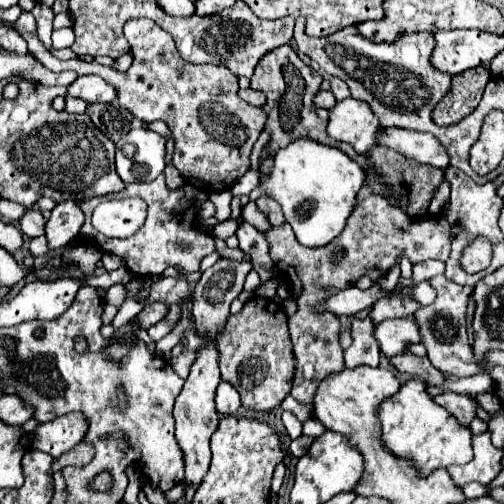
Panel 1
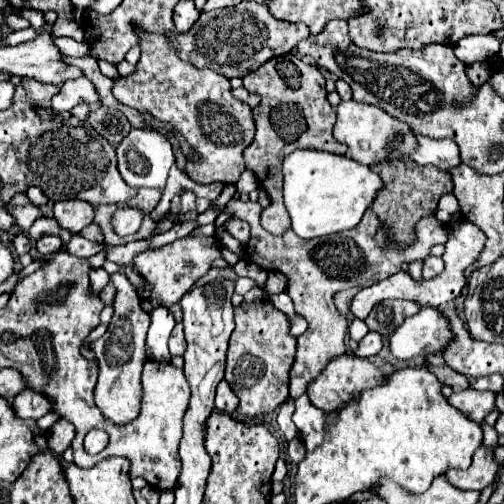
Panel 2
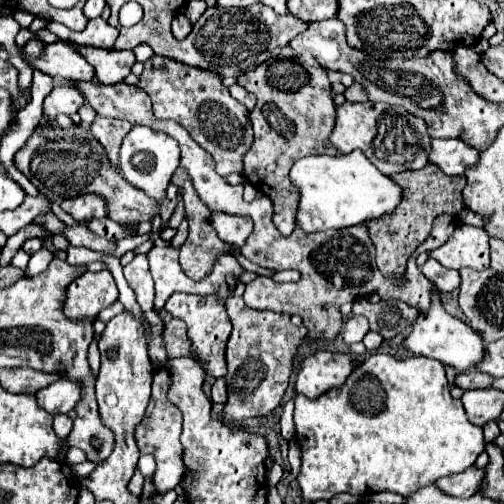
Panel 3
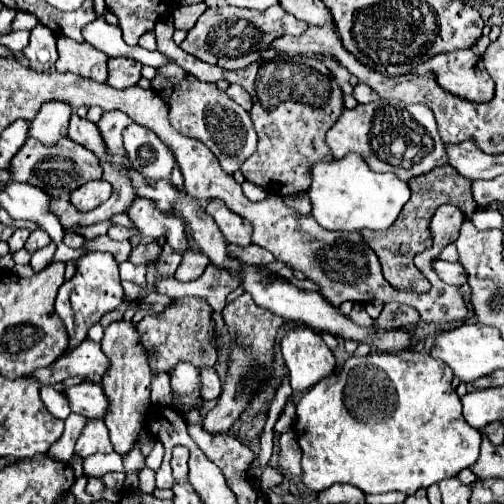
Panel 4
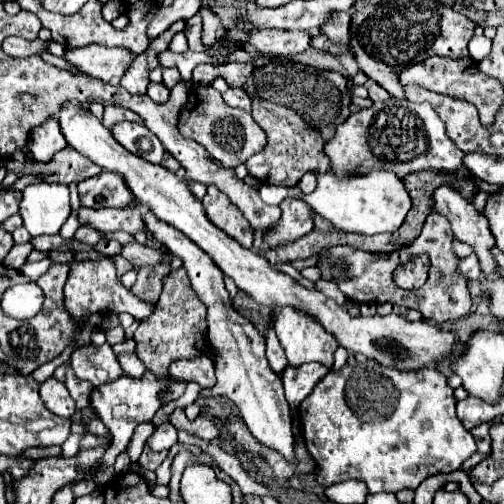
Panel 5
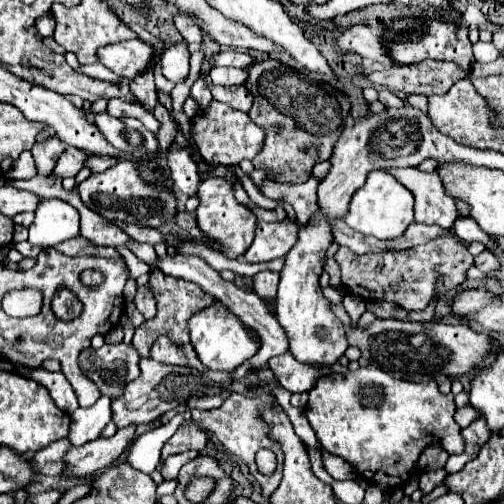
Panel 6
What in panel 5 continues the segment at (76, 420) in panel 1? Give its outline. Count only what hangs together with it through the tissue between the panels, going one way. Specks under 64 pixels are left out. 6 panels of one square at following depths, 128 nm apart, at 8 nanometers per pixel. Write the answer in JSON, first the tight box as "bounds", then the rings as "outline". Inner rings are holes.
{"bounds":[40,378,76,418],"outline":[[[48,378],[44,384],[40,384],[40,398],[42,398],[44,406],[50,412],[54,412],[56,416],[70,418],[76,412],[72,396],[68,394],[66,386],[62,382],[58,382],[56,378]]]}

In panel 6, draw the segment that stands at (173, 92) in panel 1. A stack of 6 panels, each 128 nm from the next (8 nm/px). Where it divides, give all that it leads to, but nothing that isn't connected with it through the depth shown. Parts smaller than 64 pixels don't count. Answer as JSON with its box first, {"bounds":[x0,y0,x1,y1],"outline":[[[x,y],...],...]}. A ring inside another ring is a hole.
{"bounds":[190,100,264,166],"outline":[[[212,100],[206,110],[200,110],[192,120],[190,138],[196,142],[200,154],[208,162],[238,166],[242,160],[252,160],[264,146],[264,130],[258,128],[244,112],[230,108],[218,100]]]}

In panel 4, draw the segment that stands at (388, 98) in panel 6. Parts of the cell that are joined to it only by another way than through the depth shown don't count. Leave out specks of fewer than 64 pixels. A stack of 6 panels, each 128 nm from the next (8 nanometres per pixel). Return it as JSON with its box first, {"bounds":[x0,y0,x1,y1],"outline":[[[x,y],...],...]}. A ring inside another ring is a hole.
{"bounds":[352,82,378,104],"outline":[[[358,82],[358,84],[354,86],[354,92],[352,92],[352,96],[354,96],[354,98],[360,102],[360,104],[366,104],[366,102],[378,100],[376,92],[372,92],[372,88],[370,88],[370,86],[366,86],[366,84],[362,84],[362,82]]]}

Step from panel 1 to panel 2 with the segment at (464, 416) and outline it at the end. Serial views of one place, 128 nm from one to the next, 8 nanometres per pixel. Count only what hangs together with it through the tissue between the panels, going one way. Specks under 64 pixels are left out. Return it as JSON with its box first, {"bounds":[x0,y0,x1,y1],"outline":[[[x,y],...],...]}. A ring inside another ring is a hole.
{"bounds":[448,390,494,424],"outline":[[[462,390],[462,392],[454,392],[448,402],[458,408],[468,420],[480,424],[484,420],[484,416],[494,408],[494,392],[478,392],[478,390]]]}

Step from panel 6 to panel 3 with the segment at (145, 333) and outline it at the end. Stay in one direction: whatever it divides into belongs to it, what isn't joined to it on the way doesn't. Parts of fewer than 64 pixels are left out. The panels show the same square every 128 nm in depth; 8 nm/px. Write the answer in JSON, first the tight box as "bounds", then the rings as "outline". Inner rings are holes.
{"bounds":[164,168,230,358],"outline":[[[178,168],[178,170],[174,172],[174,176],[172,176],[172,182],[174,182],[174,184],[178,186],[178,190],[180,190],[180,196],[182,196],[182,200],[184,200],[184,208],[186,208],[186,214],[188,214],[188,220],[190,220],[188,240],[180,246],[180,266],[182,266],[182,270],[184,270],[190,278],[200,280],[200,278],[204,278],[204,276],[212,270],[212,256],[218,256],[220,252],[230,252],[230,250],[228,250],[228,244],[224,244],[224,242],[218,238],[216,230],[206,222],[206,218],[210,218],[210,212],[208,212],[208,208],[204,208],[204,204],[200,204],[188,172],[186,172],[184,168]],[[172,318],[166,324],[164,330],[164,344],[170,354],[170,358],[180,358],[180,356],[190,356],[190,344],[188,344],[188,334],[184,328],[184,322],[178,318]]]}

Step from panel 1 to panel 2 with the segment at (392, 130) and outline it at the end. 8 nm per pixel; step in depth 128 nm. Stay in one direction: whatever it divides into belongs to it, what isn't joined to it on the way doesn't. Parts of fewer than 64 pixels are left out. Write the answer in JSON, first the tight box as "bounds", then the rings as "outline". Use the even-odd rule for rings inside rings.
{"bounds":[410,134,460,170],"outline":[[[416,134],[414,138],[418,142],[418,148],[414,152],[410,152],[410,158],[416,164],[420,164],[420,166],[432,164],[432,166],[444,168],[444,170],[460,164],[460,152],[458,152],[454,140],[448,140],[448,138],[434,140],[434,138],[420,136],[420,134]]]}

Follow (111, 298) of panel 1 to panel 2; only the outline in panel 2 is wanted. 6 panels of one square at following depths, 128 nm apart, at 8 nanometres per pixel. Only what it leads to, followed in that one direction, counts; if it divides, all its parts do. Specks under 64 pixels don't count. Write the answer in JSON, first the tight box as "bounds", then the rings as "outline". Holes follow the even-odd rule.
{"bounds":[88,272,150,424],"outline":[[[122,272],[112,274],[110,280],[116,286],[114,316],[108,326],[108,332],[100,336],[96,342],[90,342],[88,348],[94,352],[100,368],[100,376],[94,392],[96,406],[112,422],[128,424],[136,418],[136,412],[140,412],[140,374],[146,362],[144,344],[146,344],[146,330],[150,326],[150,314],[140,308],[138,294]]]}

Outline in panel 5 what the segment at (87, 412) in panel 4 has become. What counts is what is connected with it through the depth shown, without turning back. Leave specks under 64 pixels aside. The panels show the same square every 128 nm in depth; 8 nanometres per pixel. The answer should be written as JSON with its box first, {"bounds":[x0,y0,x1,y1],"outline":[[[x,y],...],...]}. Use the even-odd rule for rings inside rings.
{"bounds":[90,372,186,484],"outline":[[[146,372],[144,380],[128,380],[126,376],[122,376],[120,380],[110,382],[110,384],[102,384],[100,388],[94,388],[90,392],[90,408],[94,410],[98,420],[112,434],[112,444],[106,450],[106,454],[102,456],[102,470],[98,474],[94,474],[94,478],[98,482],[110,484],[114,480],[114,476],[116,476],[114,460],[120,452],[126,450],[126,444],[130,442],[134,428],[140,422],[150,422],[160,406],[168,404],[170,400],[178,400],[184,390],[186,390],[186,382],[176,382],[172,378],[170,380],[156,380],[156,376],[150,376],[150,372]]]}

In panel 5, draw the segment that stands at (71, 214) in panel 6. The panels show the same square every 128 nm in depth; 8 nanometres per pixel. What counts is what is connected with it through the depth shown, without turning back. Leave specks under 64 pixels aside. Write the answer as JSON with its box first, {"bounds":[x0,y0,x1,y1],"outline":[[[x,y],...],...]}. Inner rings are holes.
{"bounds":[18,184,70,236],"outline":[[[30,184],[22,190],[18,214],[32,236],[58,234],[70,216],[70,190],[64,184]]]}

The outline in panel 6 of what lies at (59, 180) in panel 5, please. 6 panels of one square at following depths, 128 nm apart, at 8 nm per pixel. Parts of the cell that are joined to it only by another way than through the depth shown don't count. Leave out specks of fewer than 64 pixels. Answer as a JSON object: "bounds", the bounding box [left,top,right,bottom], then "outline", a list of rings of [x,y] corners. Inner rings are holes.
{"bounds":[84,156,116,174],"outline":[[[88,156],[88,160],[84,162],[84,166],[96,174],[96,172],[102,172],[102,170],[108,170],[112,164],[116,164],[116,160],[100,160],[98,156]]]}

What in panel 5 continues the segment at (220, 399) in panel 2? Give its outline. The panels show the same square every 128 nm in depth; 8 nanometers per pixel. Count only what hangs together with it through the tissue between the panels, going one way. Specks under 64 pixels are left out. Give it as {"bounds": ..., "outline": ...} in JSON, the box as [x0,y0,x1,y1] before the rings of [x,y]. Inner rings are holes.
{"bounds":[170,356,216,388],"outline":[[[200,356],[200,360],[176,360],[170,368],[170,376],[180,376],[186,382],[196,382],[202,388],[212,388],[216,384],[212,360],[208,356]]]}

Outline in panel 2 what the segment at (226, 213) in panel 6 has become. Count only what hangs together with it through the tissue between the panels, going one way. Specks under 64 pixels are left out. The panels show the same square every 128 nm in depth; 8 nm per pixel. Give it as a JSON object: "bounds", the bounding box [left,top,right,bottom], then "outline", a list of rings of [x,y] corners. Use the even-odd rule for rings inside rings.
{"bounds":[226,218,250,246],"outline":[[[230,218],[230,220],[226,222],[226,228],[228,228],[228,232],[230,232],[242,246],[246,246],[246,242],[250,240],[250,228],[248,228],[248,224],[246,224],[244,220]]]}

